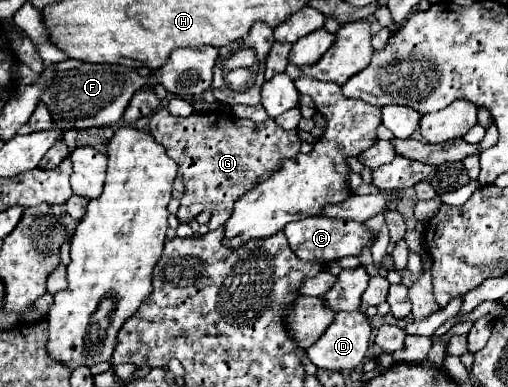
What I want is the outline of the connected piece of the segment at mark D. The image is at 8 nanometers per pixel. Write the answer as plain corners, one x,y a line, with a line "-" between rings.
341,311
337,313
335,321
327,327
327,331
319,337
319,341
307,349
307,355
311,363
317,365
319,369
351,371
363,363
363,357
369,345
369,337
371,337
371,327
369,327
367,317
361,311
351,311
351,313

